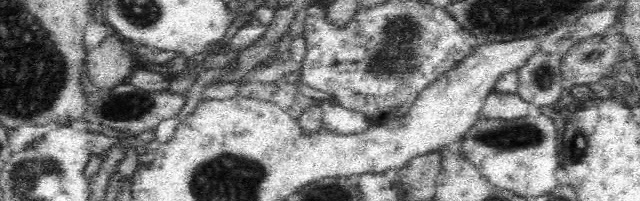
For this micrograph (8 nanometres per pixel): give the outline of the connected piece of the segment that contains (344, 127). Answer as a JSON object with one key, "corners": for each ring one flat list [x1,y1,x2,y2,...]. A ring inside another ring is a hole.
{"corners":[[324,99,322,105,322,124,329,132,335,134,360,134,364,133,371,125,371,120,366,118,366,113,340,105,334,99]]}

